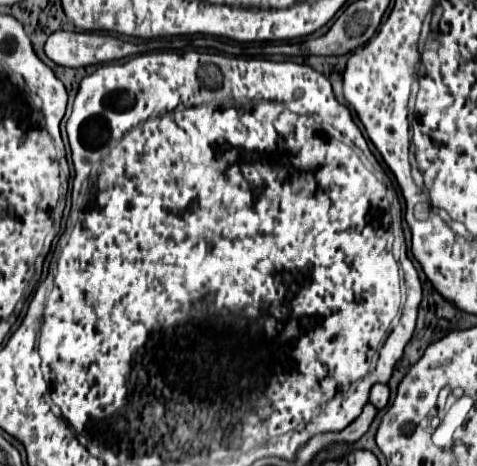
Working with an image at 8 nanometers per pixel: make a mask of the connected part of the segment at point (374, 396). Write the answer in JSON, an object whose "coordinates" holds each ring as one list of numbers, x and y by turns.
{"coordinates":[[374,385,372,387,372,393,370,393,370,403,376,407,376,409,384,409,388,405,388,399,390,399,390,389,388,385]]}

